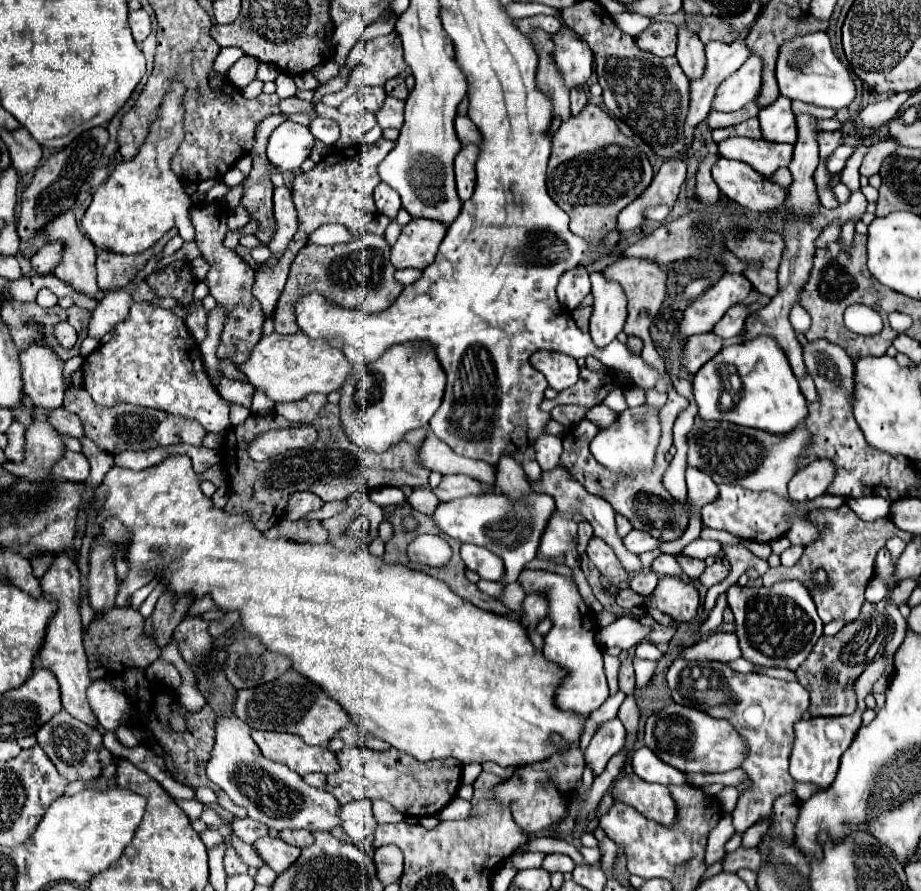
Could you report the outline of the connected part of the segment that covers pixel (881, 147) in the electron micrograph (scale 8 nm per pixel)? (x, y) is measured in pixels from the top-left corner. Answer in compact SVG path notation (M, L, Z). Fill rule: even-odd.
M885 139L885 141L879 141L875 145L869 147L865 159L863 159L863 165L861 165L861 175L865 177L871 177L875 173L879 173L879 167L883 163L883 159L887 155L891 155L891 151L895 151L895 143L891 143L891 139Z

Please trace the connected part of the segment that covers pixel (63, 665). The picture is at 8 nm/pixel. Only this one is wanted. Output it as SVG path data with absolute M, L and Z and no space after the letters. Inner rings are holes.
M59 555L55 559L55 563L51 565L51 571L41 579L43 595L57 603L57 611L53 613L53 617L47 623L39 659L41 659L41 667L51 671L59 683L63 709L69 711L75 719L79 719L87 725L95 725L97 719L91 713L87 699L85 699L85 691L91 685L91 677L89 677L89 667L87 667L83 643L81 643L83 625L81 625L81 615L79 615L79 593L81 593L81 579L79 577L81 577L81 573L79 573L77 563L67 559L65 555Z

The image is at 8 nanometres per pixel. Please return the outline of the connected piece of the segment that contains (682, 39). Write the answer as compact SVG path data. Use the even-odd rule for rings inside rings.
M687 25L677 29L677 61L689 79L695 79L705 71L703 43Z

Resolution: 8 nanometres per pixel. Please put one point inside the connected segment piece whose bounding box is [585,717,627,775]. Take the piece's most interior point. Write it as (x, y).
(610, 737)

